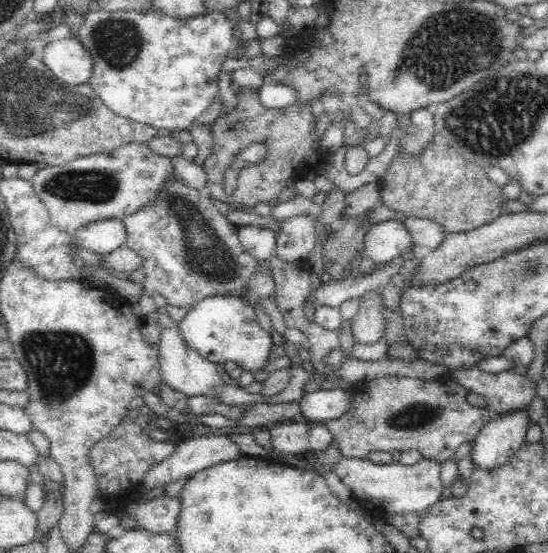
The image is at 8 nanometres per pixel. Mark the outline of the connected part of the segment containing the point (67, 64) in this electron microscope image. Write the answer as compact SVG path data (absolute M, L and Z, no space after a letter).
M78 38L48 41L41 60L54 77L70 87L88 82L92 73L92 60Z

